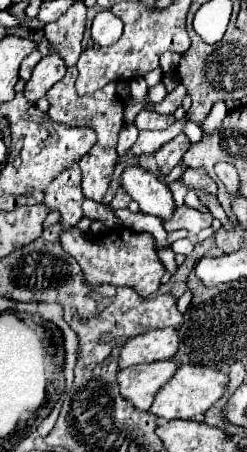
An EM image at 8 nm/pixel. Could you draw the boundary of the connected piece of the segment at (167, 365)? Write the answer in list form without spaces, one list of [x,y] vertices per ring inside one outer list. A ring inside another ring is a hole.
[[[158,361],[158,363],[144,363],[134,365],[128,369],[122,369],[118,373],[118,387],[120,395],[130,401],[138,411],[150,409],[150,403],[154,401],[154,395],[158,393],[158,387],[170,379],[176,371],[174,361]]]

